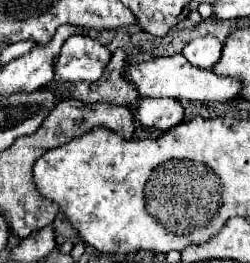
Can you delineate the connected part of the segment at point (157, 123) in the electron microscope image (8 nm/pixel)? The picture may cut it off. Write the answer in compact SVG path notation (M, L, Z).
M164 97L164 99L142 99L136 109L136 119L146 129L168 131L184 121L184 107L180 101Z

